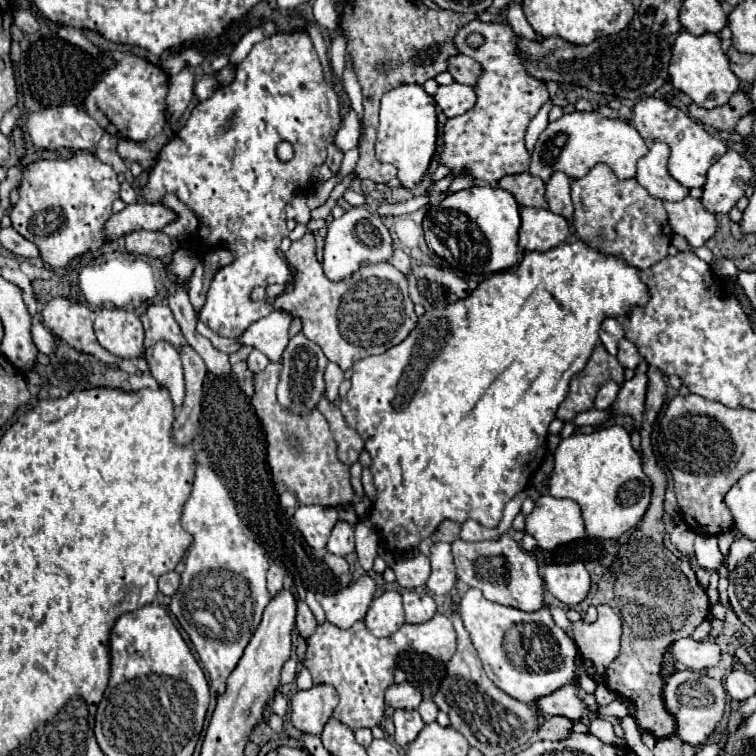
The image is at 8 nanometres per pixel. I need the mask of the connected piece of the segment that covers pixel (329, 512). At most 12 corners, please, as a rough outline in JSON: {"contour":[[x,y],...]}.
{"contour":[[298,506],[292,522],[312,550],[324,550],[336,508]]}

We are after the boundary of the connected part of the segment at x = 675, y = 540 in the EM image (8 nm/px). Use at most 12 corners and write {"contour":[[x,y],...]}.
{"contour":[[674,526],[670,542],[684,554],[694,556],[694,532]]}

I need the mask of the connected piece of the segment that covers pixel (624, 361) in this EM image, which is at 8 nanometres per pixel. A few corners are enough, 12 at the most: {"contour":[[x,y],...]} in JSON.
{"contour":[[628,338],[618,344],[618,362],[624,368],[640,364],[638,348]]}

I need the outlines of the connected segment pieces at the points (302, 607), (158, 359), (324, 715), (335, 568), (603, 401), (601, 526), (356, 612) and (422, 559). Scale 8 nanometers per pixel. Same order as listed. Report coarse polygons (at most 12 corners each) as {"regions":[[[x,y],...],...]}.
{"regions":[[[298,600],[296,628],[304,638],[318,622],[304,600]],[[156,342],[146,356],[154,380],[184,402],[180,352]],[[328,684],[290,698],[292,724],[320,734],[336,708]],[[326,552],[324,562],[340,576],[348,572],[348,562],[342,556]],[[606,382],[596,394],[594,408],[606,410],[616,400],[620,384]],[[614,424],[558,444],[548,492],[590,536],[642,522],[652,482]],[[362,574],[322,600],[326,620],[350,628],[366,616],[374,578]],[[424,554],[392,566],[400,586],[426,584],[430,562]]]}

